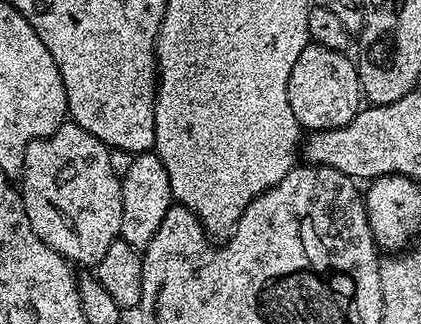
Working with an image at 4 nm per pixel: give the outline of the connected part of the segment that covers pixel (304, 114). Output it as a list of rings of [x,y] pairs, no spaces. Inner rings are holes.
[[[314,42],[308,43],[307,48],[301,50],[301,58],[297,58],[297,66],[293,66],[293,74],[289,76],[289,104],[293,106],[293,114],[300,129],[340,128],[353,122],[353,118],[360,112],[359,69],[356,61],[349,57]]]

